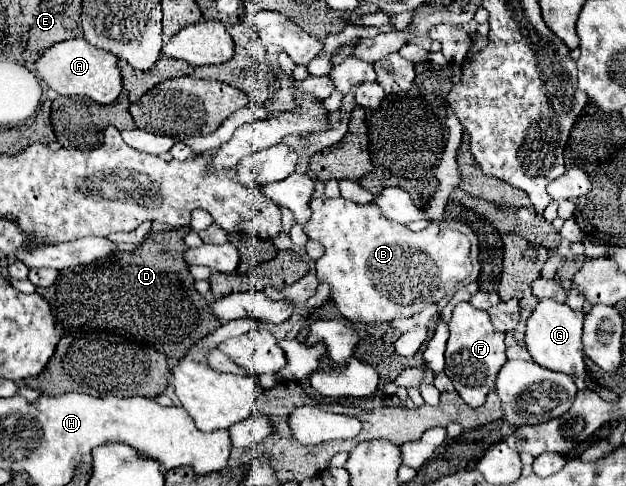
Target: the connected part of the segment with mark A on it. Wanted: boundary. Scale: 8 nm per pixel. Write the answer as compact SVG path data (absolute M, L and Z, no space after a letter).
M83 36L51 46L35 62L35 68L41 74L43 82L61 96L85 94L97 104L111 104L121 94L121 72L117 68L117 56L91 46Z

